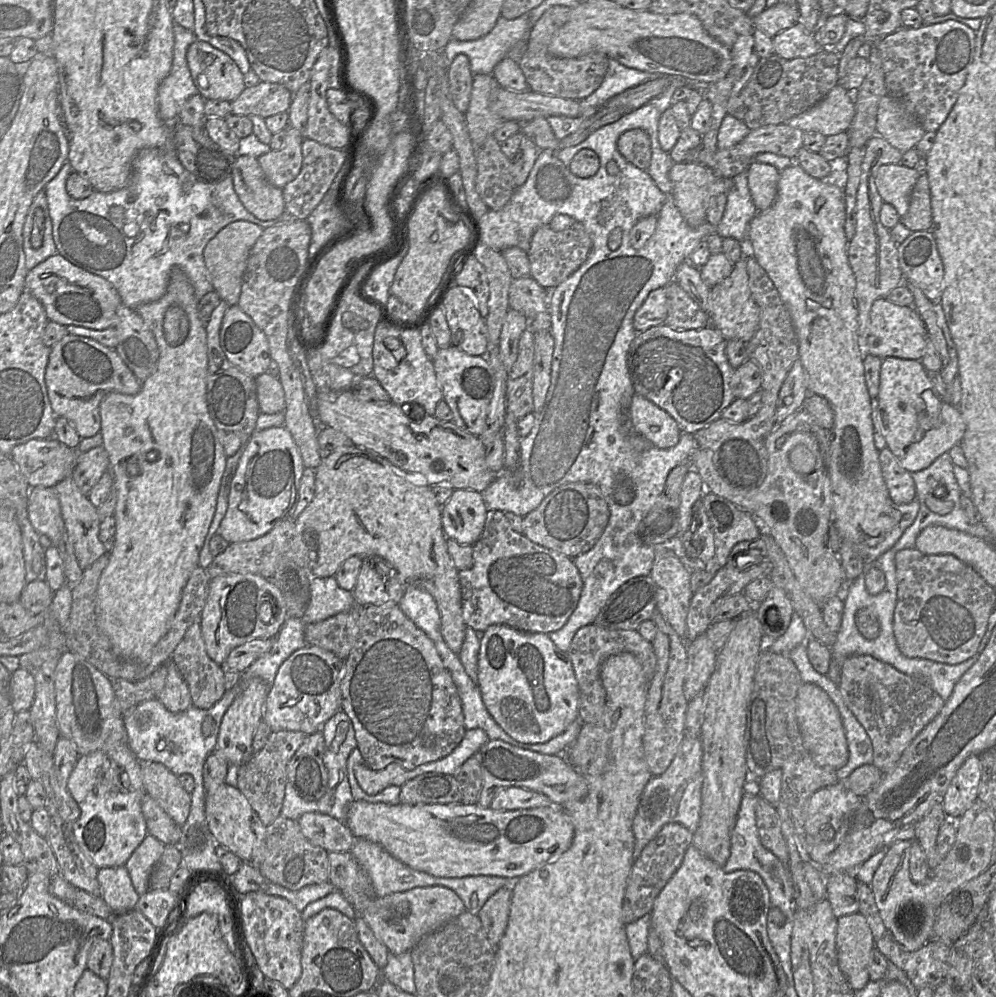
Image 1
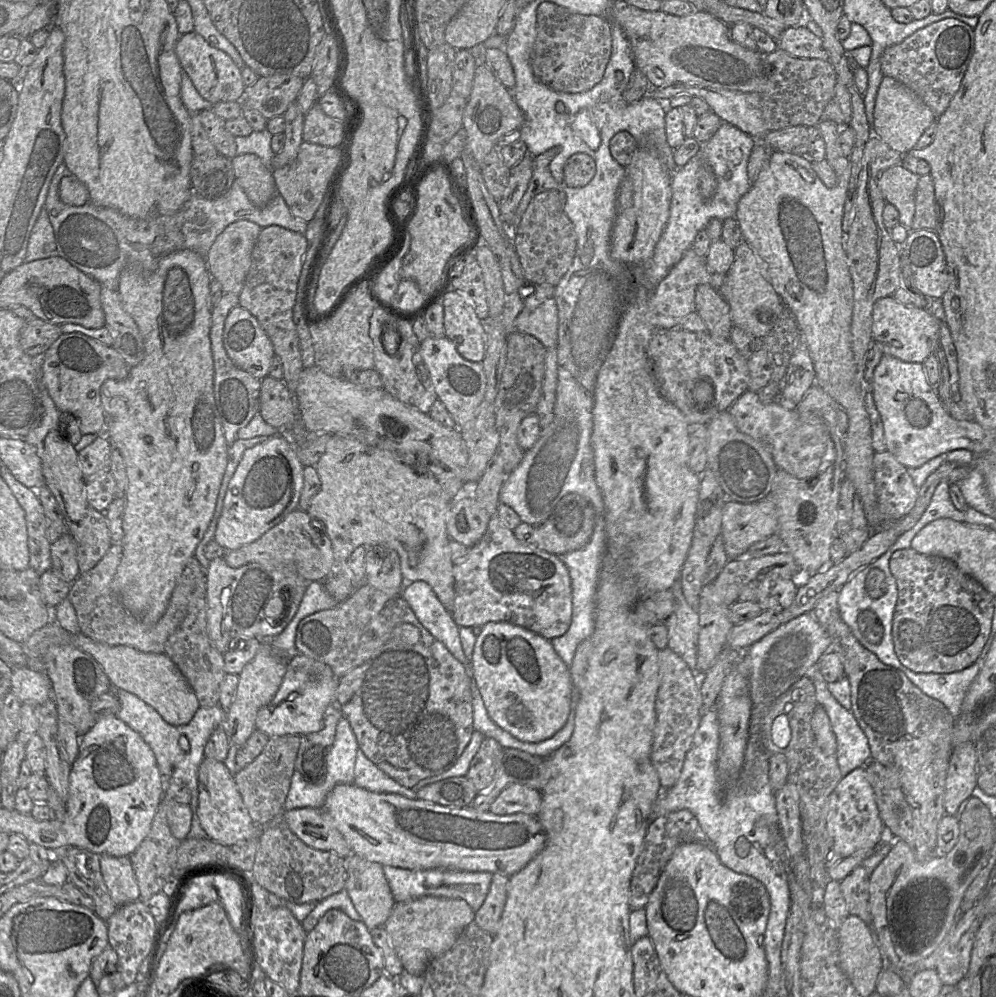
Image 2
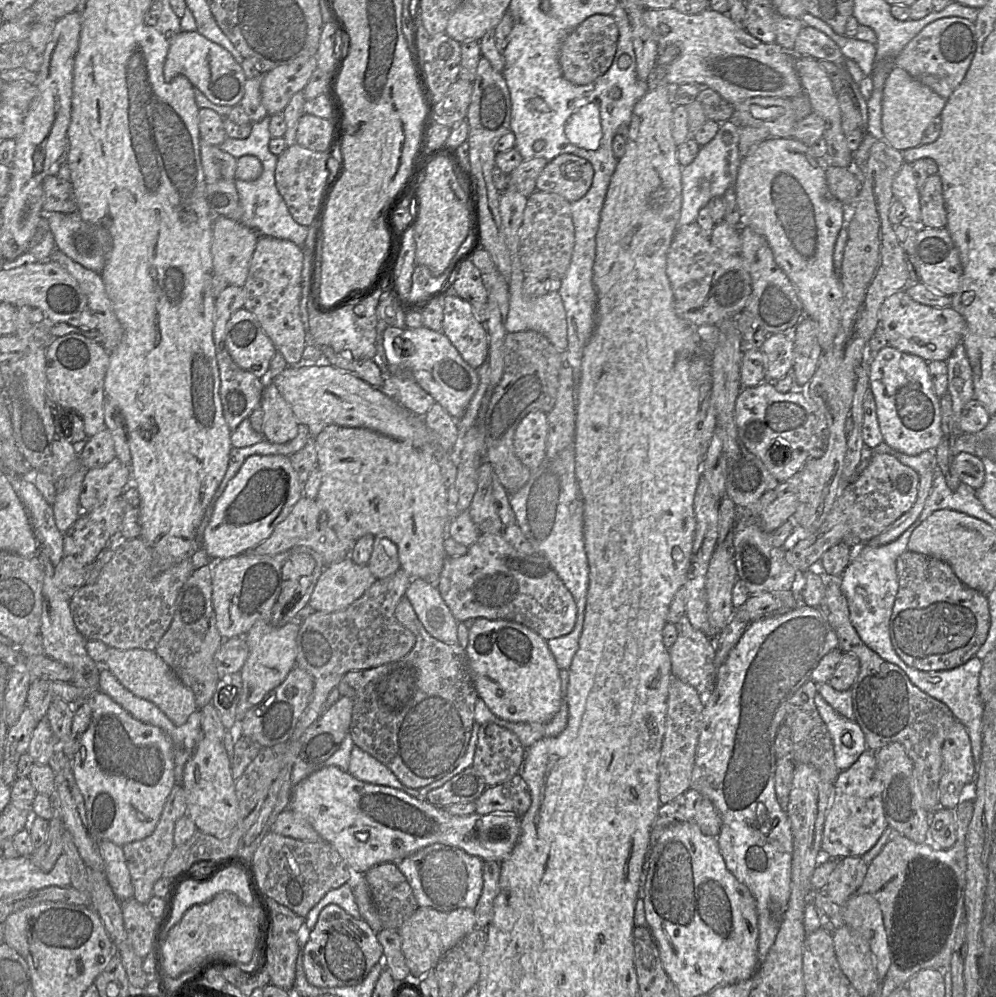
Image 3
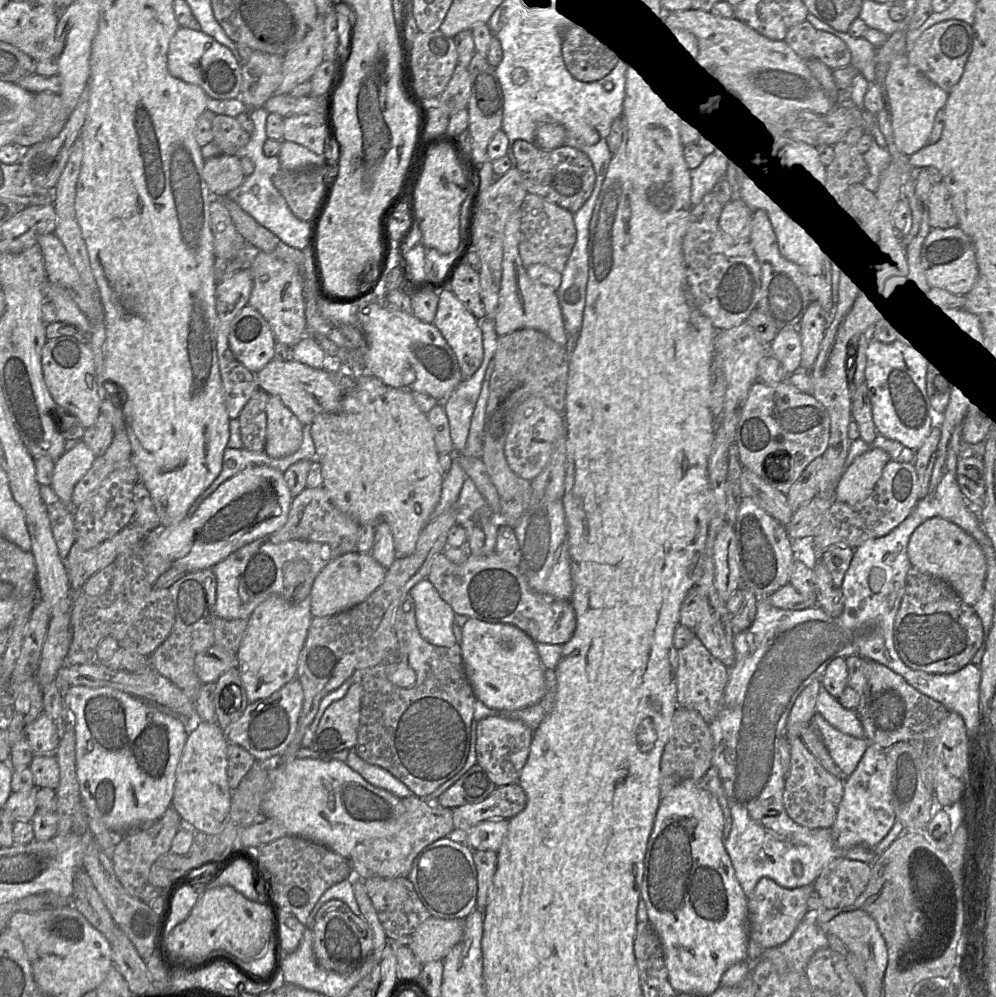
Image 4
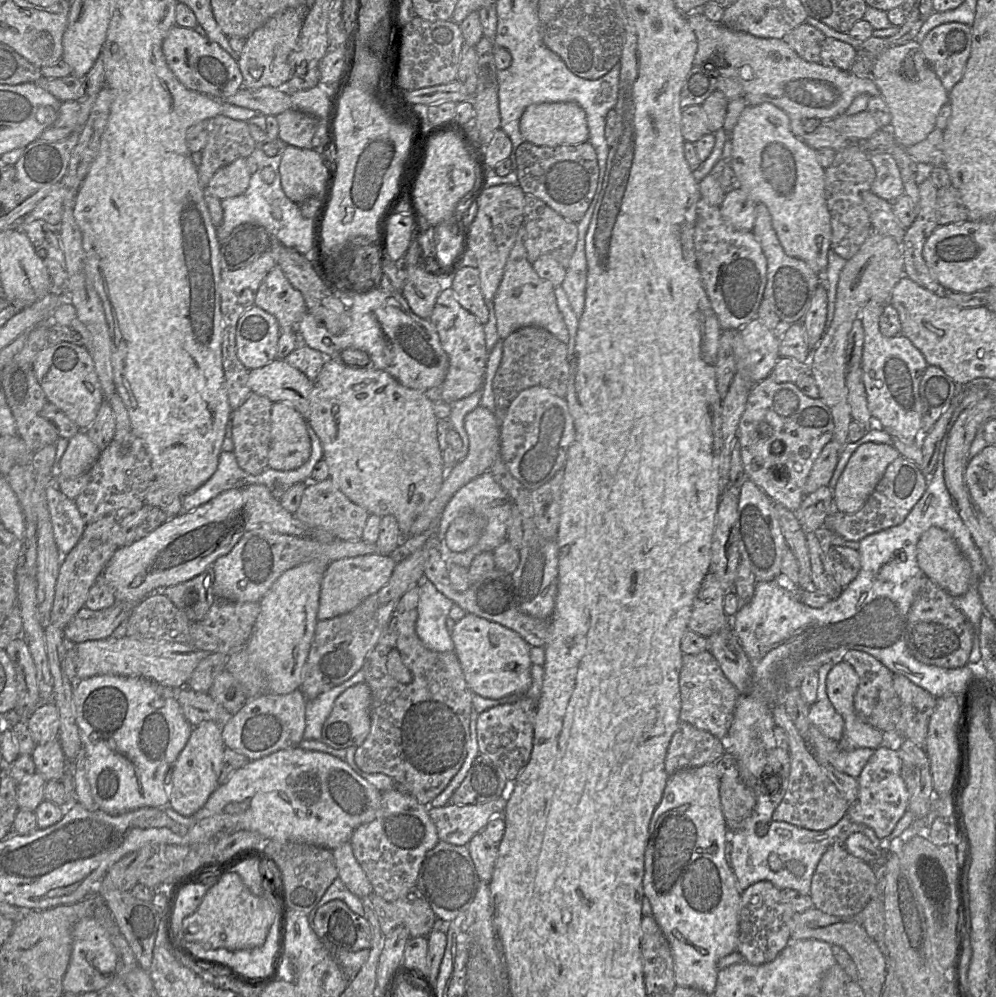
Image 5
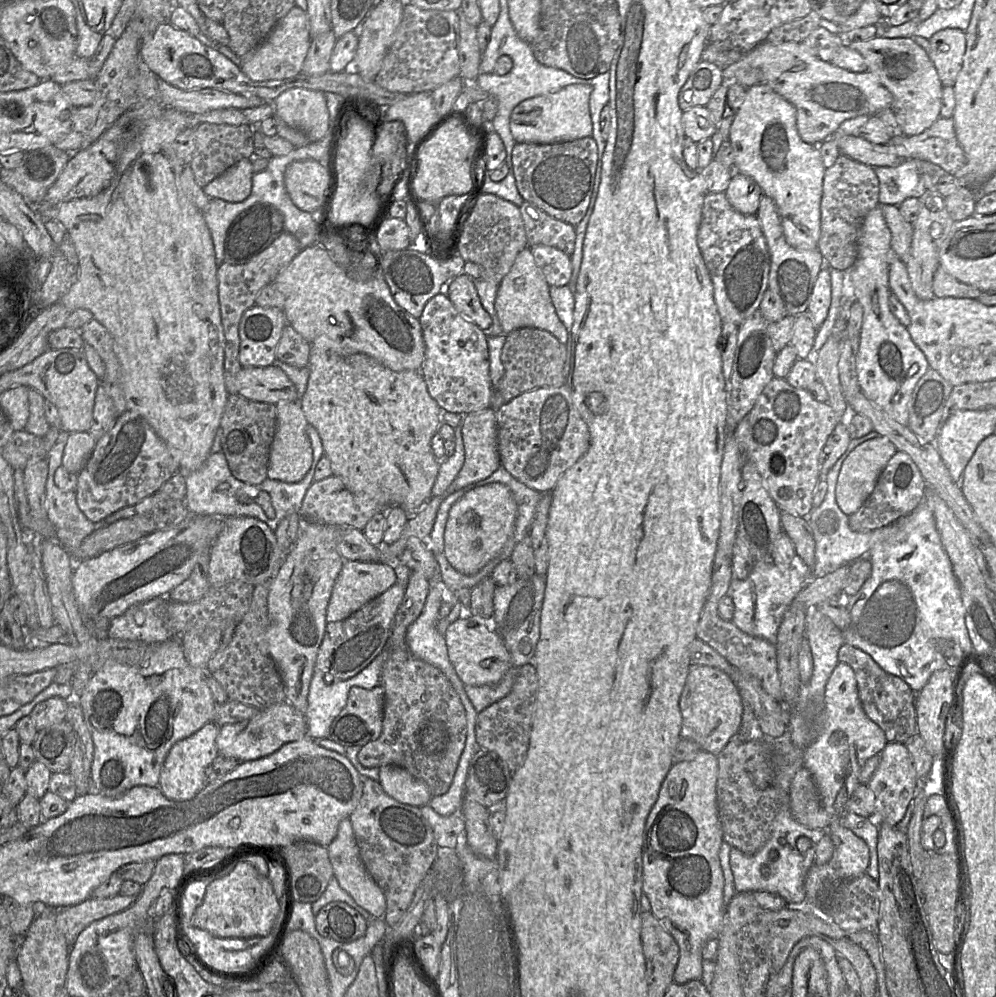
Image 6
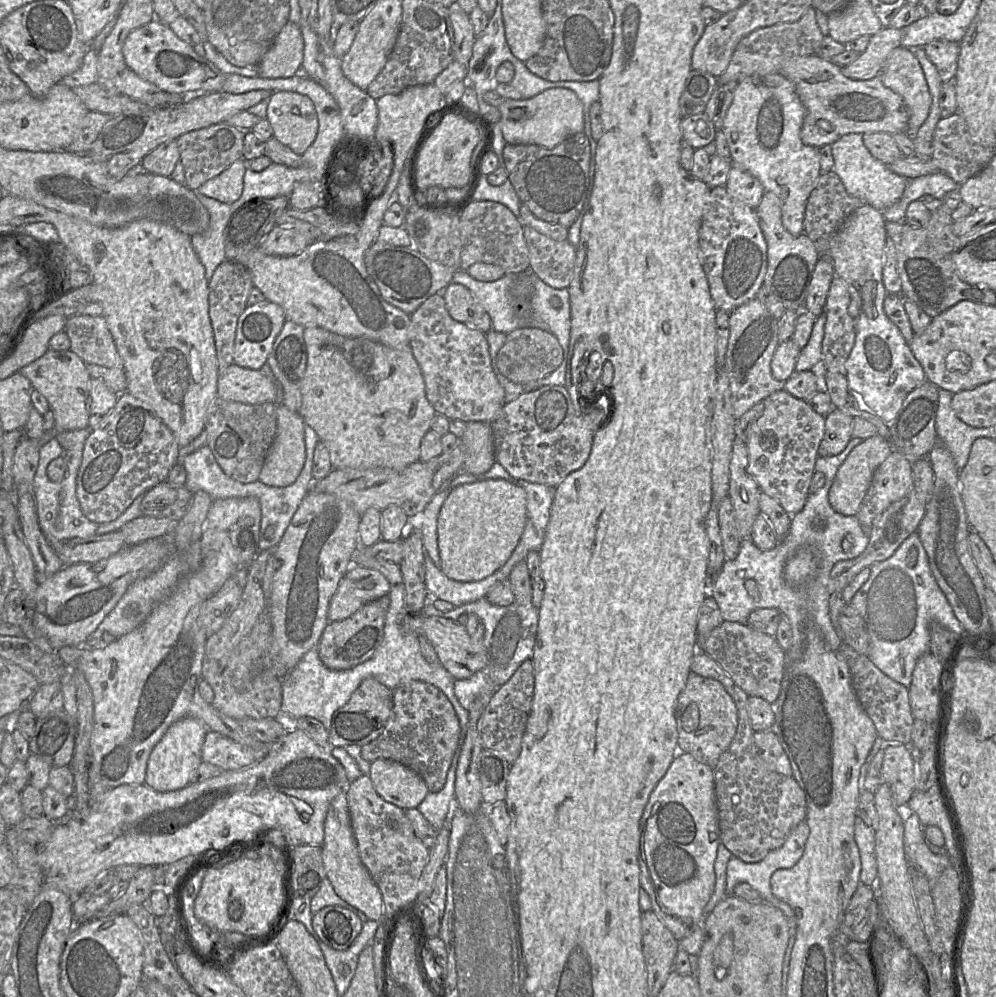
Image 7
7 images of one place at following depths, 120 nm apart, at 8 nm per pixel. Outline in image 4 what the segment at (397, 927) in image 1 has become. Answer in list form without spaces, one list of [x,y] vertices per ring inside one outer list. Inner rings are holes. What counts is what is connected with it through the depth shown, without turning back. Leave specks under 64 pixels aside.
[[[431,916],[411,935],[411,949],[422,964],[443,959],[463,937],[465,919]]]

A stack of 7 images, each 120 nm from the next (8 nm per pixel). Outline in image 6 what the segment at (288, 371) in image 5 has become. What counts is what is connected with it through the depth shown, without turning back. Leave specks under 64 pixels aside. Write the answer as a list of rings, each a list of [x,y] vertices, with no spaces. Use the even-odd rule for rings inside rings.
[[[278,366],[242,367],[236,376],[237,394],[256,402],[277,404],[279,401],[299,402],[300,397],[288,376]]]

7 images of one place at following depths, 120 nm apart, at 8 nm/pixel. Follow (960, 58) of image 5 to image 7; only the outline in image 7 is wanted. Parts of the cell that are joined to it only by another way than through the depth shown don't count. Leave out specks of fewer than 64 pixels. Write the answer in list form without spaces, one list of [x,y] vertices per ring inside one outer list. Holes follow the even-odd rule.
[[[935,40],[923,46],[929,60],[936,67],[942,82],[953,82],[959,55],[959,43]]]

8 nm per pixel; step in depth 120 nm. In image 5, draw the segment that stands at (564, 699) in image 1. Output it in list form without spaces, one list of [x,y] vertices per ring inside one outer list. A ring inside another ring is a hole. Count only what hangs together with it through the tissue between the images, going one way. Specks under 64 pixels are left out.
[[[467,613],[457,621],[450,632],[454,652],[460,662],[469,688],[484,698],[500,699],[509,695],[525,695],[532,685],[530,658],[531,646],[515,631],[498,623]]]

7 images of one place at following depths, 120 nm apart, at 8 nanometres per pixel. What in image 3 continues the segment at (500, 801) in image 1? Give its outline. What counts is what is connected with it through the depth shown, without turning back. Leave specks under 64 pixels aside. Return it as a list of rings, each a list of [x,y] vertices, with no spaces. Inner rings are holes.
[[[516,774],[510,780],[487,787],[474,803],[475,813],[479,815],[514,814],[522,817],[531,805],[531,795],[526,782]]]

